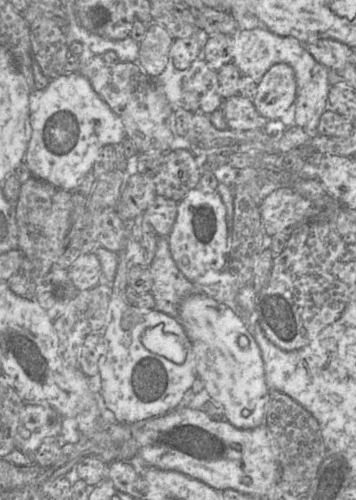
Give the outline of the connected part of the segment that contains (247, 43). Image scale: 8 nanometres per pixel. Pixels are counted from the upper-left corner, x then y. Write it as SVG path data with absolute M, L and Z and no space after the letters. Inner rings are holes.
M264 26L252 29L239 29L233 34L232 63L242 75L250 76L258 83L271 66L288 64L295 73L295 123L310 137L318 135L317 126L322 113L328 107L329 69L318 63L308 52L306 46L294 37L279 36Z

